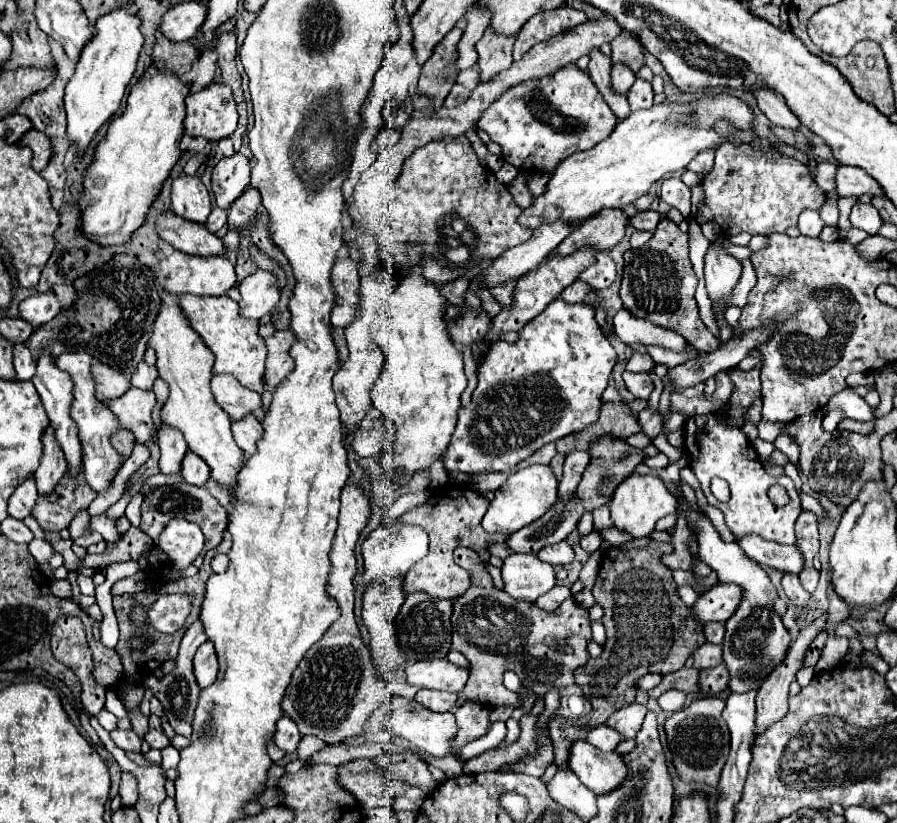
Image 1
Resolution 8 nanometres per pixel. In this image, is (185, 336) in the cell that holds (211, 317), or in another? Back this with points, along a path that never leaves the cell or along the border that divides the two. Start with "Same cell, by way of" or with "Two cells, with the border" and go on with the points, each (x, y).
Two cells, with the border (178, 304), (186, 313), (190, 326), (201, 336), (206, 346), (213, 352), (215, 356), (213, 373)

